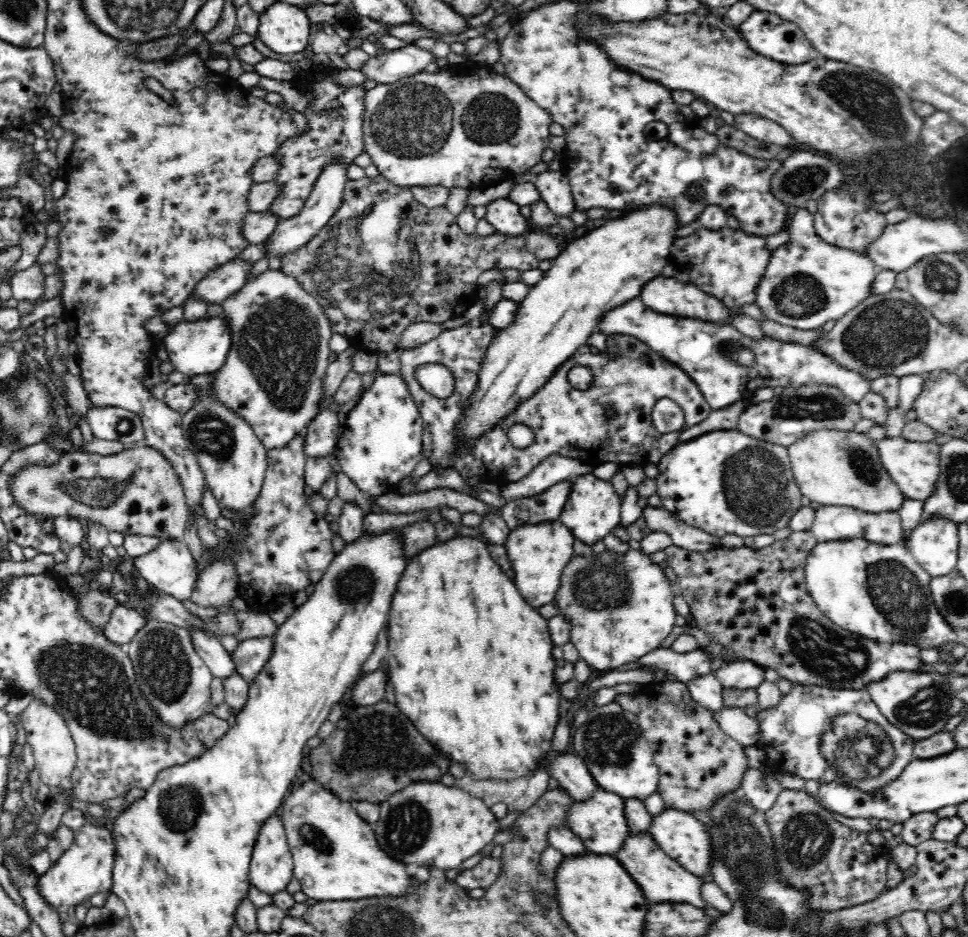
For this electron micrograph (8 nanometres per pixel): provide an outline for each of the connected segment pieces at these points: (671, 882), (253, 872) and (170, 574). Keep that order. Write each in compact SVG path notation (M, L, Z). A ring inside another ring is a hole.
M629 832L624 845L616 852L618 859L626 873L642 889L642 895L650 903L688 903L698 908L706 906L700 895L700 887L704 884L701 877L695 876L680 867L676 860L669 858L656 841L647 832Z
M274 812L258 828L249 867L251 884L268 895L282 892L293 878L293 869L284 825L280 813Z
M161 539L160 544L150 550L148 554L136 557L133 560L134 566L138 569L138 574L148 582L151 589L155 592L162 591L165 594L173 596L177 599L188 600L192 590L194 590L194 582L198 578L198 569L196 560L192 557L188 545L181 539Z

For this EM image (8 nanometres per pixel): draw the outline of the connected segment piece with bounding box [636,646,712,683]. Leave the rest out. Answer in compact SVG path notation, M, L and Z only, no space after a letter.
M660 646L640 656L636 664L639 664L641 668L649 666L663 668L684 683L712 672L710 670L712 654L702 647L692 652L678 654L671 648Z

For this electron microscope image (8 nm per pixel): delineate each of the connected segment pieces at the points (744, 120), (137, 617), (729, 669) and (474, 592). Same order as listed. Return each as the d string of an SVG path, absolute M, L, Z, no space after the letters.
M744 113L735 115L735 121L732 124L738 130L762 143L778 145L780 150L794 146L790 133L776 121L752 113Z
M117 605L105 626L105 638L117 646L128 647L145 624L146 621L135 609L127 605Z
M730 661L713 674L726 688L755 689L763 681L761 667L752 661Z
M458 534L445 541L436 540L432 546L408 559L400 580L396 582L396 592L390 600L385 627L388 627L388 654L385 660L389 666L389 680L394 686L396 704L429 742L438 746L438 750L444 752L448 758L464 764L478 780L514 780L520 774L536 771L536 764L551 750L554 729L560 722L558 700L561 696L558 691L559 684L552 675L555 660L550 653L553 643L547 620L538 613L537 608L526 603L520 591L500 570L500 566L492 559L488 542L481 535Z

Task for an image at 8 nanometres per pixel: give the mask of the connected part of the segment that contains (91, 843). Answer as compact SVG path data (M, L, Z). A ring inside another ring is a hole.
M84 825L75 831L75 840L71 848L39 876L38 893L57 914L63 906L77 908L90 901L94 894L111 891L114 864L115 846L110 830L105 826Z

